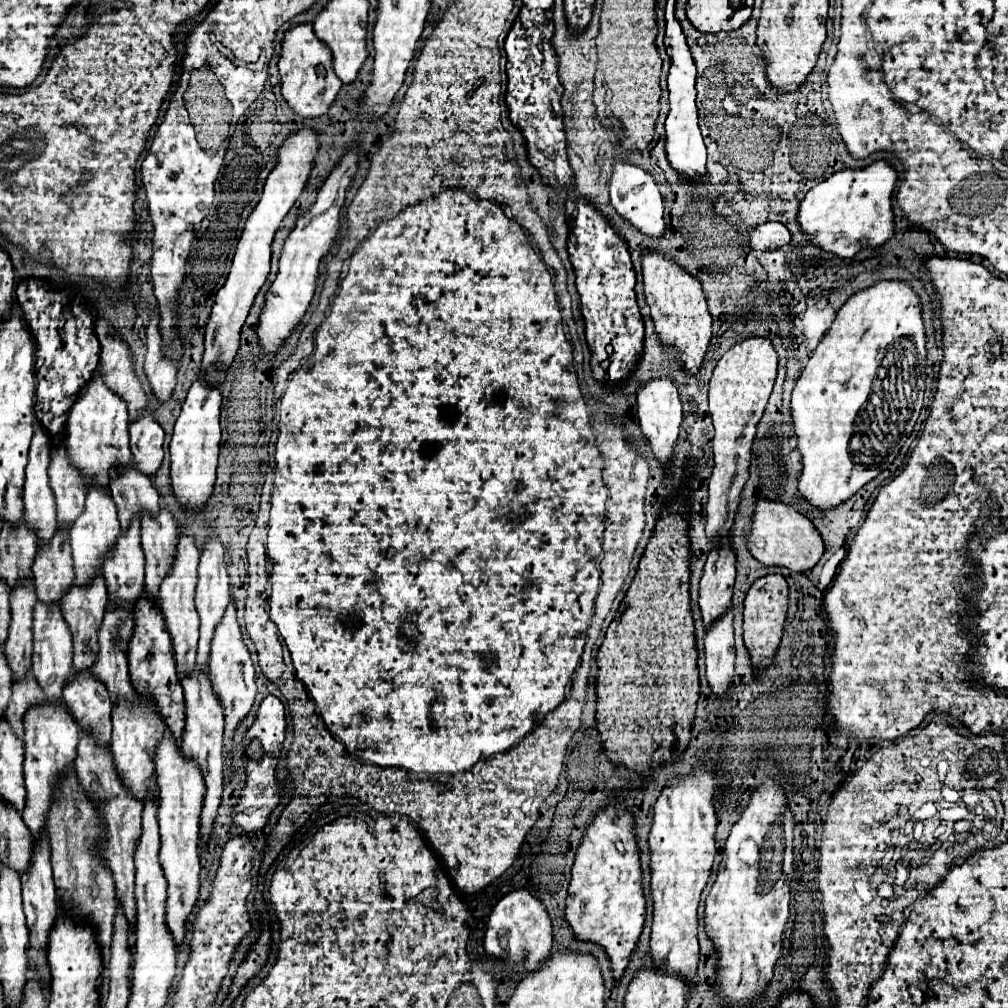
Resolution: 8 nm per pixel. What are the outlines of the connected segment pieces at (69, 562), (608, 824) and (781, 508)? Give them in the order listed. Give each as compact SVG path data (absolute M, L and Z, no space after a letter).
M55 531L55 537L47 543L41 545L37 551L37 559L33 563L33 581L35 581L35 591L37 599L41 603L61 603L65 591L71 589L73 583L73 559L71 559L71 545L69 545L69 531Z
M623 799L611 801L605 811L599 811L597 817L593 817L575 855L565 907L565 919L573 929L575 939L591 941L605 949L615 985L621 981L623 971L629 965L629 955L635 951L645 923L641 863L633 827L633 815L623 805Z
M759 499L755 503L751 523L753 525L747 533L749 553L767 567L787 567L791 571L803 573L803 571L813 569L825 551L821 535L817 533L813 523L805 515L795 511L791 505Z

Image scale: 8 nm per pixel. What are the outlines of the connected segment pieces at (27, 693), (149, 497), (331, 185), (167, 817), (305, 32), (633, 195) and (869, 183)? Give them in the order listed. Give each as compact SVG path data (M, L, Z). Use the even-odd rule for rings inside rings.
M27 673L23 681L13 683L13 697L7 709L7 719L9 723L13 723L13 731L17 731L19 739L21 739L21 719L25 717L25 711L29 711L29 703L41 703L41 699L45 699L45 695L31 673Z
M131 465L125 469L111 471L111 495L117 503L117 519L121 531L125 531L125 523L137 515L141 519L141 511L157 513L159 493L151 483L151 477L135 471Z
M351 149L341 163L333 169L329 179L323 183L315 205L309 209L309 213L303 213L297 221L297 227L289 233L283 253L279 259L279 269L273 285L265 293L265 307L261 311L261 317L257 321L257 337L261 343L263 355L275 355L283 345L285 339L293 333L293 329L301 323L305 311L309 309L309 303L313 299L315 283L317 283L317 271L319 263L329 251L337 231L339 231L339 213L345 203L347 187L357 171L357 151Z
M165 731L163 741L155 755L157 765L157 785L161 791L159 801L159 831L161 831L161 869L167 879L167 903L165 903L165 923L177 941L177 949L185 937L185 923L191 915L197 899L199 899L199 813L205 795L205 783L199 767L181 755L175 747L175 739L169 731Z
M297 25L285 33L283 51L279 59L279 73L283 81L281 93L285 101L289 103L293 113L297 113L299 117L307 117L307 119L325 115L343 85L341 79L333 73L329 49L317 39L311 25Z
M615 161L613 163L613 177L611 177L611 205L613 209L629 221L637 231L649 235L649 237L661 237L665 233L665 221L663 221L663 201L659 187L655 185L653 177L645 173L637 165L629 165L625 161Z
M875 161L865 169L845 169L833 173L823 183L811 187L799 203L797 221L805 239L837 257L851 259L867 247L881 247L893 237L891 195L897 173L885 161Z

